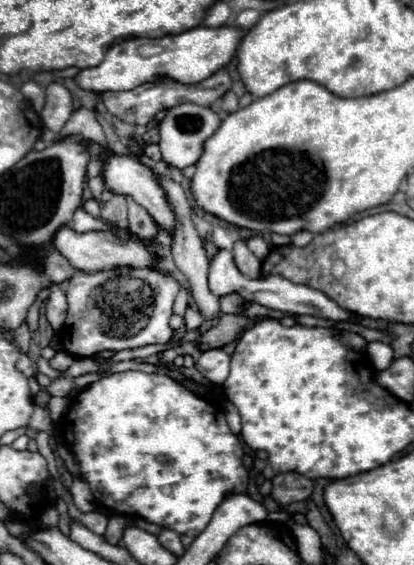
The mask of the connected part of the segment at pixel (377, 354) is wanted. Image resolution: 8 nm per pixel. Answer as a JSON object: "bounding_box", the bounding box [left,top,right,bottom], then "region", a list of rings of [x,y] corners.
{"bounding_box":[367,342,393,370],"region":[[[371,342],[367,350],[369,350],[369,358],[375,370],[385,370],[393,362],[393,350],[385,342]]]}

